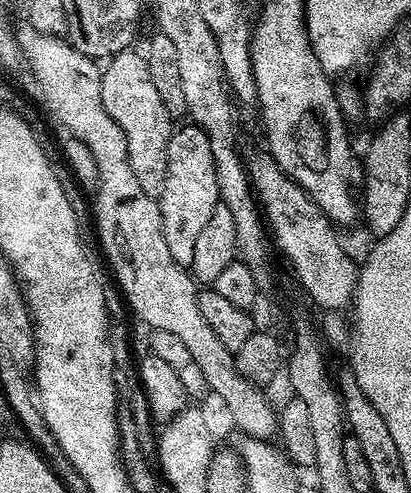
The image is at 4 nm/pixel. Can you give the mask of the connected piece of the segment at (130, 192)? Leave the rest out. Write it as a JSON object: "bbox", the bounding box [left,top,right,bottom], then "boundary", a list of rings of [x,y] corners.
{"bbox":[17,25,277,440],"boundary":[[[23,25],[18,28],[17,34],[19,36],[19,48],[23,50],[23,58],[26,66],[31,66],[31,71],[35,74],[35,79],[39,82],[39,87],[43,90],[43,99],[47,102],[47,107],[51,110],[51,115],[60,123],[61,126],[67,130],[66,134],[70,138],[78,141],[80,144],[83,143],[86,154],[91,155],[95,161],[97,161],[97,173],[99,174],[99,186],[93,195],[93,219],[95,215],[95,227],[99,230],[99,243],[103,246],[103,251],[107,254],[107,259],[111,262],[111,271],[115,274],[115,279],[119,282],[117,285],[118,290],[121,292],[123,299],[125,300],[126,306],[129,308],[130,314],[136,315],[143,323],[148,323],[148,328],[151,331],[164,331],[165,333],[173,333],[174,336],[178,337],[181,342],[185,345],[185,349],[189,349],[189,357],[192,363],[196,363],[197,366],[205,373],[205,381],[209,381],[211,390],[214,398],[219,398],[221,402],[227,406],[227,411],[231,414],[231,419],[236,423],[237,426],[243,430],[244,436],[252,439],[266,439],[270,440],[277,431],[277,411],[271,403],[262,395],[260,388],[254,383],[250,383],[245,376],[237,369],[235,364],[235,357],[232,351],[225,349],[225,345],[221,345],[220,339],[217,338],[217,333],[213,333],[213,329],[209,329],[209,325],[205,325],[205,317],[201,317],[201,309],[199,308],[199,291],[197,290],[196,280],[193,278],[190,270],[181,265],[177,265],[177,261],[173,261],[173,257],[169,254],[169,245],[165,245],[165,233],[163,232],[163,226],[161,225],[161,209],[159,208],[158,199],[149,197],[141,189],[140,183],[137,182],[136,175],[133,174],[133,165],[129,165],[129,149],[125,145],[125,133],[121,129],[121,125],[117,125],[117,121],[113,121],[113,117],[109,117],[109,113],[105,113],[105,105],[101,101],[101,81],[103,80],[101,74],[101,67],[96,60],[90,59],[88,55],[83,55],[78,49],[71,46],[70,42],[66,38],[57,35],[46,35],[41,33],[37,29],[33,29],[30,25]]]}

